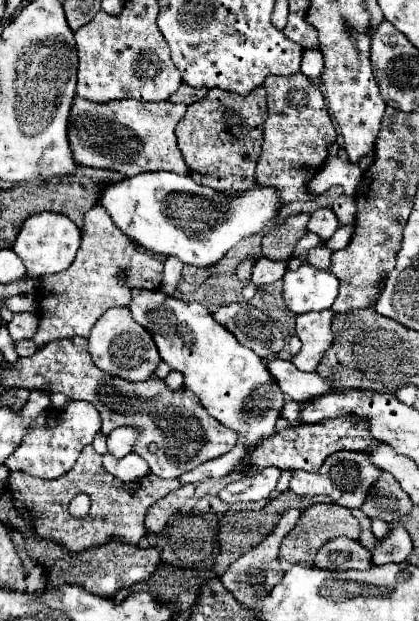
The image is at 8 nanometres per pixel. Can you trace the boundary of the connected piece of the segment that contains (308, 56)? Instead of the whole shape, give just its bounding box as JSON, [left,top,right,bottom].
[301,49,323,79]

